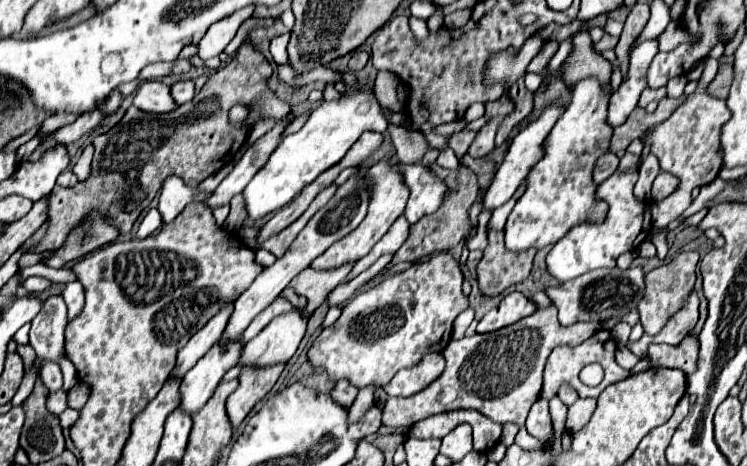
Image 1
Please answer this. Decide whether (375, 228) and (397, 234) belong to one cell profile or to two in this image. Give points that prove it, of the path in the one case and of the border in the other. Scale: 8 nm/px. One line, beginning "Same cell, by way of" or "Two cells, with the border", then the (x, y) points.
Two cells, with the border (354, 263), (367, 256), (377, 245), (377, 242), (387, 233), (393, 222), (402, 215)

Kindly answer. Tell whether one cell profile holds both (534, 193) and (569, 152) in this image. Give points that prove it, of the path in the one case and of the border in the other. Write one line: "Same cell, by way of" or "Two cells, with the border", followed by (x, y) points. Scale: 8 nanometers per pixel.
Same cell, by way of (535, 193)

